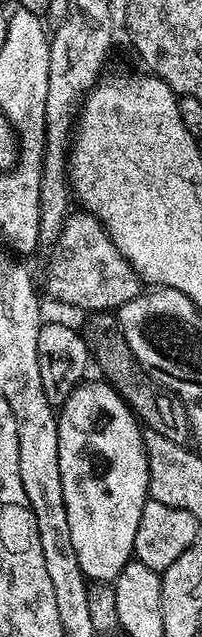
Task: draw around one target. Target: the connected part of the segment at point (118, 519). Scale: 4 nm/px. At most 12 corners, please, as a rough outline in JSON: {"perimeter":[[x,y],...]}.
{"perimeter":[[110,382],[58,408],[84,576],[111,583],[148,503],[144,432]]}

